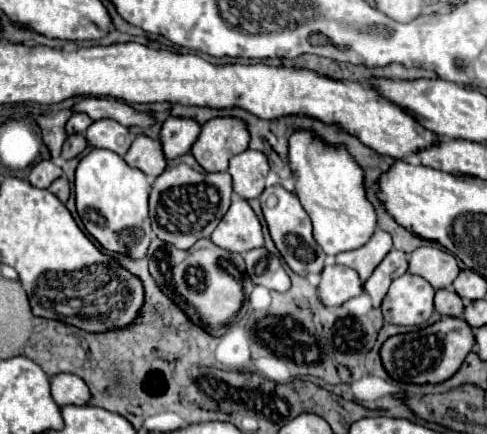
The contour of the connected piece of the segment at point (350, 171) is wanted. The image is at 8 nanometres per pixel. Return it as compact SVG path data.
M298 131L290 139L290 167L298 185L298 199L314 225L314 239L326 255L362 247L376 231L376 213L366 201L362 169L344 147L330 147L312 133Z

